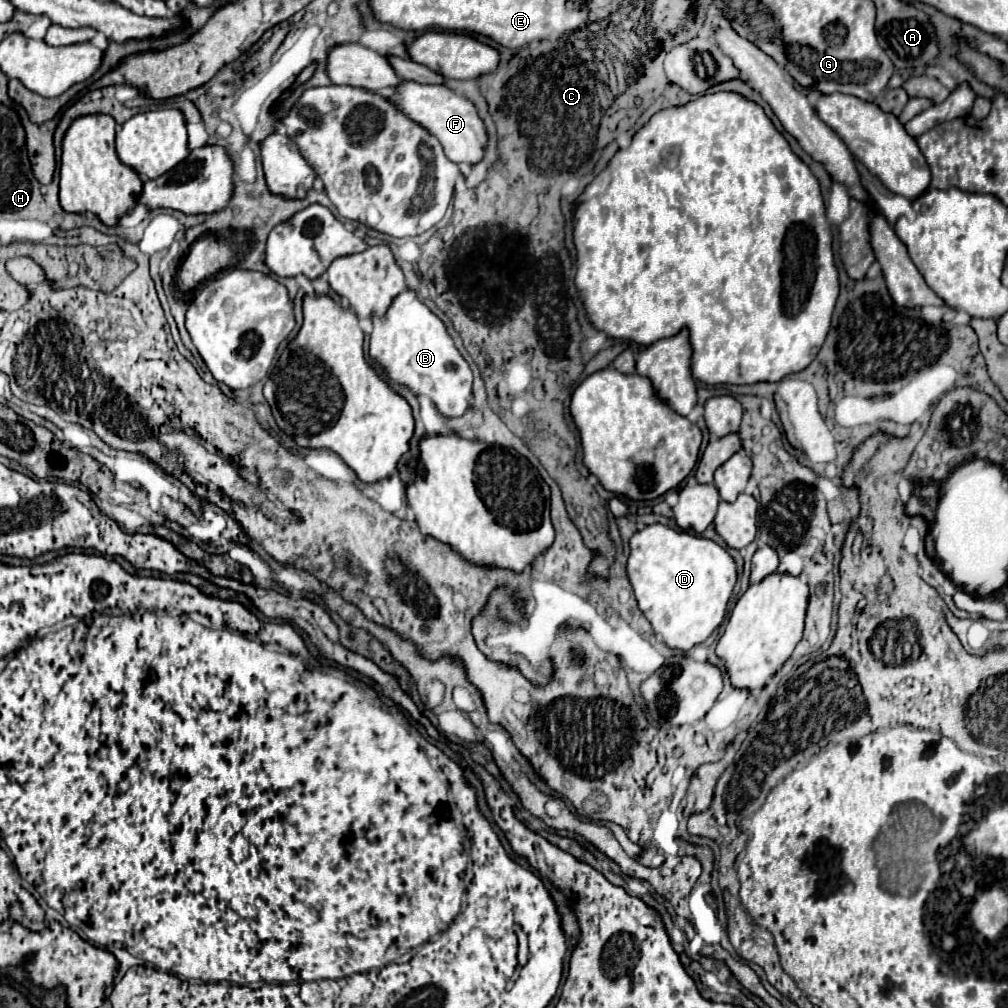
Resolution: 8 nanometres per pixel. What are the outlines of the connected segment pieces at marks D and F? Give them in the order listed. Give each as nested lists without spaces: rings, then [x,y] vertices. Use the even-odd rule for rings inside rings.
[[[659,523],[647,525],[645,529],[637,531],[629,543],[631,543],[631,555],[627,561],[627,575],[633,585],[639,609],[653,625],[655,635],[661,637],[665,645],[679,651],[689,651],[697,643],[703,643],[721,625],[725,617],[729,597],[737,583],[735,559],[729,555],[727,549],[723,549],[711,539],[687,531],[675,531]]]
[[[407,81],[399,85],[389,97],[405,115],[409,115],[413,121],[421,123],[431,135],[435,135],[443,149],[445,155],[455,161],[455,163],[467,163],[467,165],[477,165],[485,157],[485,145],[489,141],[485,121],[479,117],[475,105],[463,97],[451,91],[445,85],[421,85],[415,81]]]

